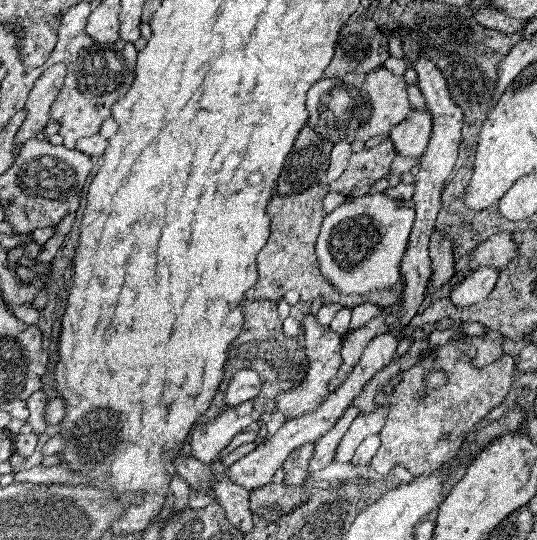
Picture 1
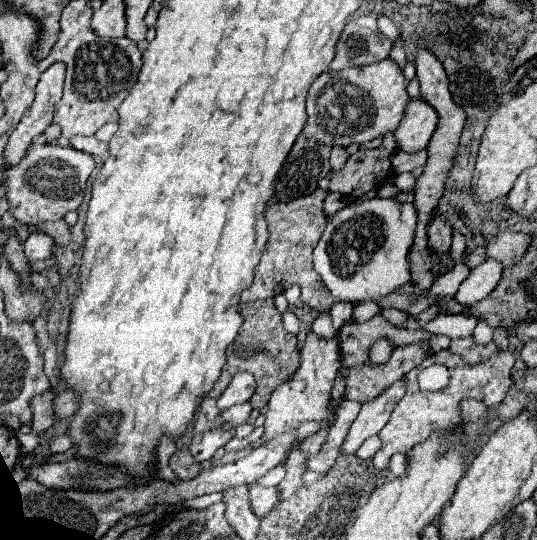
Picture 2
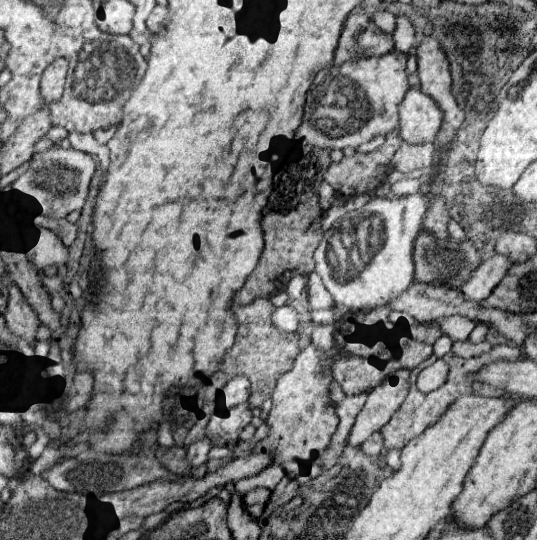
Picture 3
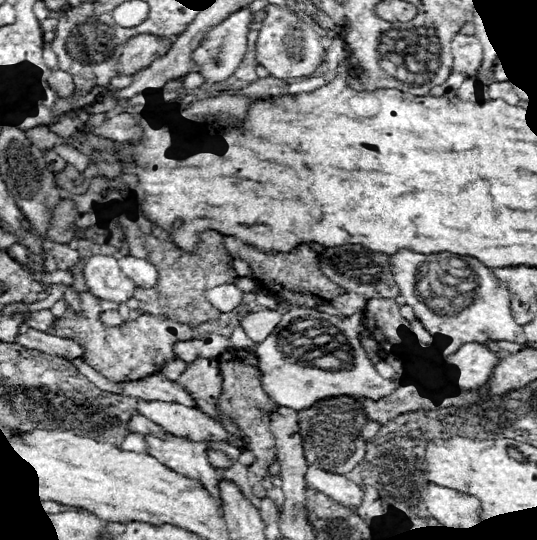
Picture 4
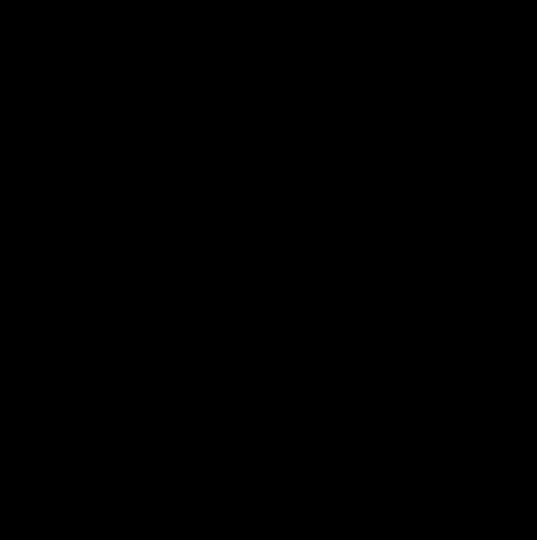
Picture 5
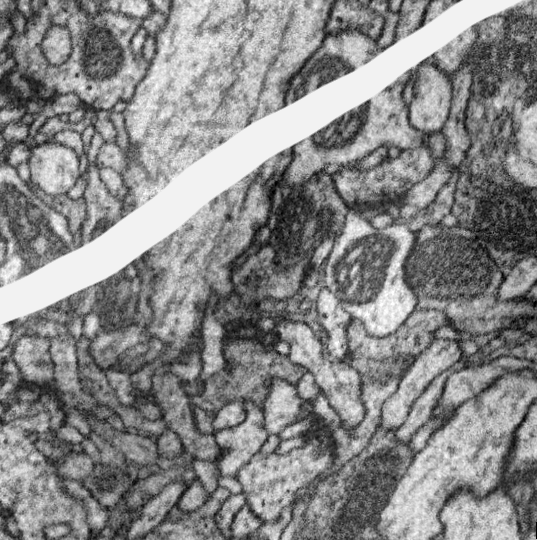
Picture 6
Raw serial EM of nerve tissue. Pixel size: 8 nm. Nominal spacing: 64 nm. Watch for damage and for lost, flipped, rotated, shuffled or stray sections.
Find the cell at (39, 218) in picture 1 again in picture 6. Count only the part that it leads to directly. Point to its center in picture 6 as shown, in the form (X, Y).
(54, 167)

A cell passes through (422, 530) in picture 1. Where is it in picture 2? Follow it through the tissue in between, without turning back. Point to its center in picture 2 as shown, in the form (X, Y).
(430, 538)

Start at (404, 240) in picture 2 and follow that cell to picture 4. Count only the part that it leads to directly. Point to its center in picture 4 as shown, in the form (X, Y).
(311, 356)

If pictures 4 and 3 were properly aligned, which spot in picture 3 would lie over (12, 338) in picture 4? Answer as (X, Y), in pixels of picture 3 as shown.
(256, 535)

